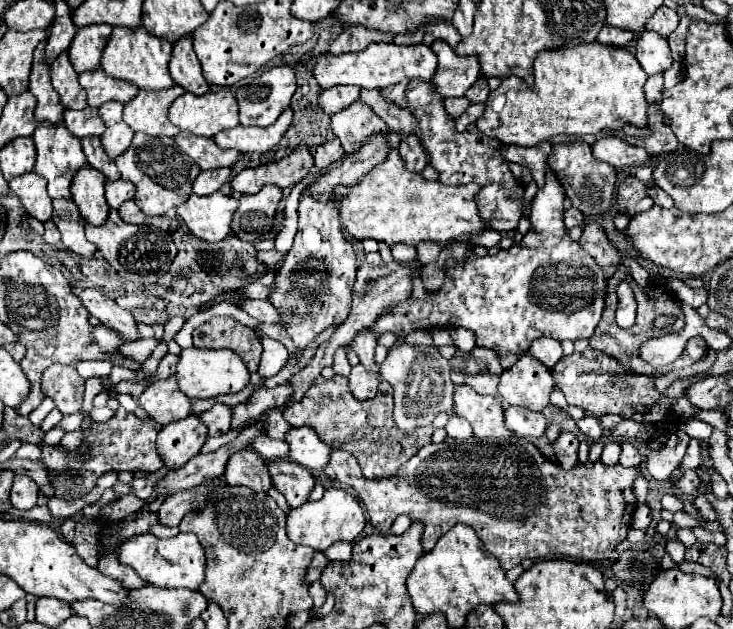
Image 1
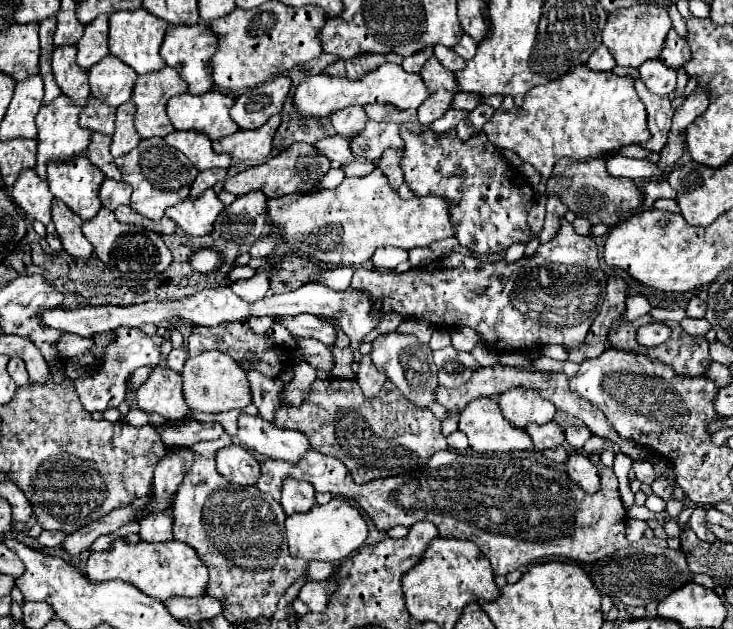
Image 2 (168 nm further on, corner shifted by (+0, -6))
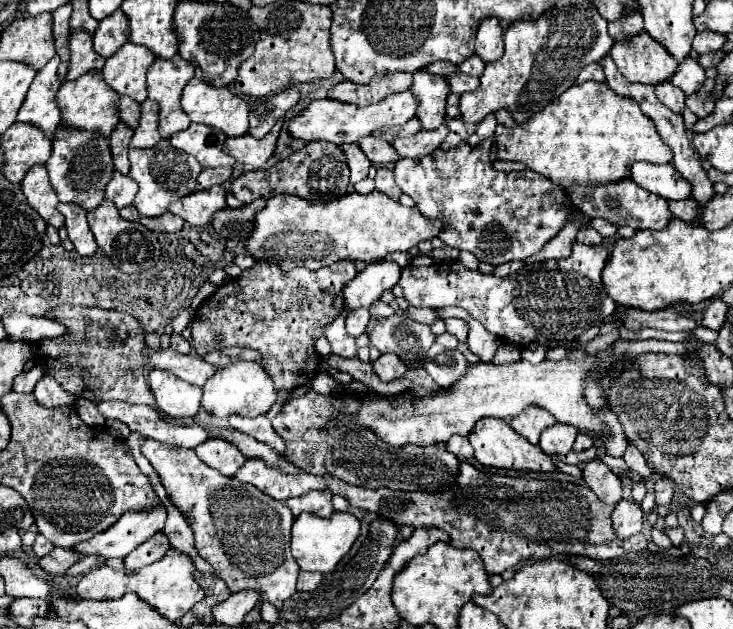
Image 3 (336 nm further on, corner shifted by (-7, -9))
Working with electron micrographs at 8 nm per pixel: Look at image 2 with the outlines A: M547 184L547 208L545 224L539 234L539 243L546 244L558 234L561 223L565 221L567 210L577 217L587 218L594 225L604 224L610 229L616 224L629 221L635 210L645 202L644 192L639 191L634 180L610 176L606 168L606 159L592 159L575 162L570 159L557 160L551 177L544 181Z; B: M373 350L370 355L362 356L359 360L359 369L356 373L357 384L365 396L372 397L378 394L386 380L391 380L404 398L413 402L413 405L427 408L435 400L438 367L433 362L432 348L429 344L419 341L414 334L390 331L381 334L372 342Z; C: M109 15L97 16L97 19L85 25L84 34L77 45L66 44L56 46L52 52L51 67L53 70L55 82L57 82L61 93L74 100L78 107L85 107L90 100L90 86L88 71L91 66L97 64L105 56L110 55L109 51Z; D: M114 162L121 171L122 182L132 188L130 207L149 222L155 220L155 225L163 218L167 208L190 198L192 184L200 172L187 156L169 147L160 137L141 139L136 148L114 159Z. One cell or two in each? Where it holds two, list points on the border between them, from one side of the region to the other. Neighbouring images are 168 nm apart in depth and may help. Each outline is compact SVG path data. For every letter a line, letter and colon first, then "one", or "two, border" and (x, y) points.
A: two, border (547, 196), (555, 195), (568, 209)
B: two, border (370, 355), (372, 361), (387, 378)
C: two, border (76, 45), (75, 60), (88, 70)
D: one

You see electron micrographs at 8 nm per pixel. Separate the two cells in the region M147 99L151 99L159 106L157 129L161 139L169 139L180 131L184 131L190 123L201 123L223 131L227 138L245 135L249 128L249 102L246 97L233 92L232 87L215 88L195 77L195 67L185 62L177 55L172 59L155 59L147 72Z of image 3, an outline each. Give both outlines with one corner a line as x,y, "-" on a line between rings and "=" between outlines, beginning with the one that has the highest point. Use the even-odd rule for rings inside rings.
177,55
172,59
155,59
152,66
148,68
147,72
147,99
151,99
159,106
159,118
157,120
157,129
161,139
169,139
172,135
176,135
180,131
184,131
190,123
188,115
181,110
180,96
184,86
190,82
195,76
195,67
190,63
185,62
=
194,76
180,96
181,110
193,123
201,123
223,131
227,138
245,135
249,128
249,102
246,97
233,92
232,87
215,88

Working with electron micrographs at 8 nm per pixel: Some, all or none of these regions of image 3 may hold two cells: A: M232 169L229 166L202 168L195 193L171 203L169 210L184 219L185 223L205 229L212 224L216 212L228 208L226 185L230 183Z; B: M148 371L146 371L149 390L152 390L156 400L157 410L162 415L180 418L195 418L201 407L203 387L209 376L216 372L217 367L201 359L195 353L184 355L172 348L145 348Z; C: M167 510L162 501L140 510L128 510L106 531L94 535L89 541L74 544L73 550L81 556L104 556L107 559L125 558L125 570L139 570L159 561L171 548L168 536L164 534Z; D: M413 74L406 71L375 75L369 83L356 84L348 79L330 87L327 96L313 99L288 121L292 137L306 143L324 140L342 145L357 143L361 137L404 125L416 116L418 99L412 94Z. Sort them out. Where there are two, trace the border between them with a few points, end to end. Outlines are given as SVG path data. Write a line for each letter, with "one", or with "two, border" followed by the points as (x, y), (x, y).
A: two, border (225, 185), (220, 184), (197, 190)
B: two, border (148, 369), (157, 367), (169, 370), (173, 374), (202, 388)
C: two, border (162, 530), (140, 543), (125, 558)
D: two, border (410, 89), (392, 91), (380, 100), (366, 105), (343, 102), (326, 96)

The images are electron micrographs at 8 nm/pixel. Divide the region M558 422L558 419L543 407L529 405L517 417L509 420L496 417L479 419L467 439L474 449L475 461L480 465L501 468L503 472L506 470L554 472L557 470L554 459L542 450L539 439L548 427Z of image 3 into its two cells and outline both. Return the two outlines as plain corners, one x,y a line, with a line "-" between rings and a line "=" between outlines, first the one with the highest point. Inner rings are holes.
529,405
517,417
509,419
512,430
517,431
527,442
534,445
539,444
541,434
548,427
556,425
558,422
552,413
539,405
=
496,417
479,419
467,439
474,449
475,461
480,465
501,468
503,472
506,470
554,472
557,470
553,457
546,454
540,444
534,445
527,442
517,431
512,430
509,420

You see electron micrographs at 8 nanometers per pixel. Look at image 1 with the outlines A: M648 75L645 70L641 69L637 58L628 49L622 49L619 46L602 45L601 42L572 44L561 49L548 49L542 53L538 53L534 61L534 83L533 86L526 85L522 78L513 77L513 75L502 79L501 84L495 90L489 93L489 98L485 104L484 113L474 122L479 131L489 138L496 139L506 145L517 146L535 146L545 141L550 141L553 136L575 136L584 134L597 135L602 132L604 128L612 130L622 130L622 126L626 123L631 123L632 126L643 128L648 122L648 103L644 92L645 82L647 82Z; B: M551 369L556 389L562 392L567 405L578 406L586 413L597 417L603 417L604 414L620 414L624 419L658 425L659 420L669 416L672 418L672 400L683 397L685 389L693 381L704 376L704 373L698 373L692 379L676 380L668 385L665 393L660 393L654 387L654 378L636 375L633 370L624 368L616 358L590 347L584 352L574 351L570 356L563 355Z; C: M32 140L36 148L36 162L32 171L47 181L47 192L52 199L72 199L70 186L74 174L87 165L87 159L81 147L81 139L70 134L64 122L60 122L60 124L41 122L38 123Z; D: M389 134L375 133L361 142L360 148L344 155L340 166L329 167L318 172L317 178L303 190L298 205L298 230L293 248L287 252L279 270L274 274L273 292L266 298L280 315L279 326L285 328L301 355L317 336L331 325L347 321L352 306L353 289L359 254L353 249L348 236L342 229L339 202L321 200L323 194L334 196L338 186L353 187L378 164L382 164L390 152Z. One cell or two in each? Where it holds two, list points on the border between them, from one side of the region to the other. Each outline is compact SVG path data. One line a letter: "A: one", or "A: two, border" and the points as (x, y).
A: one
B: one
C: one
D: one

